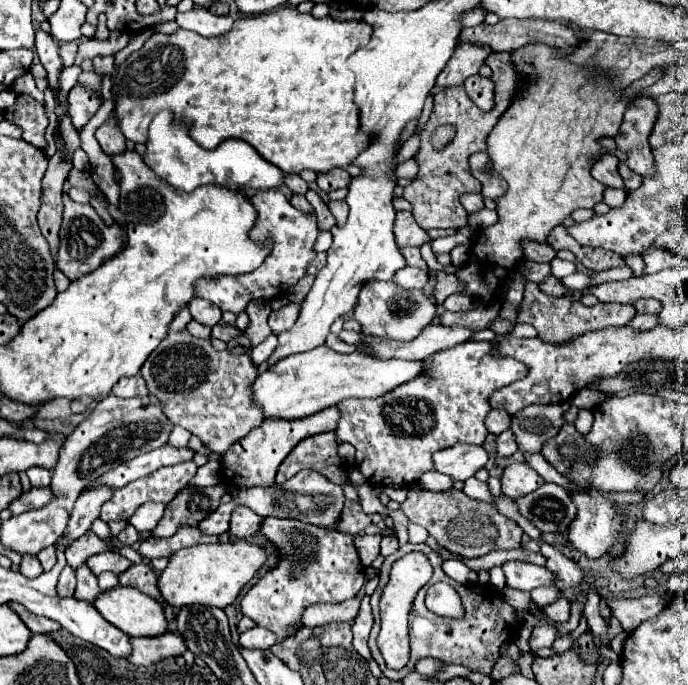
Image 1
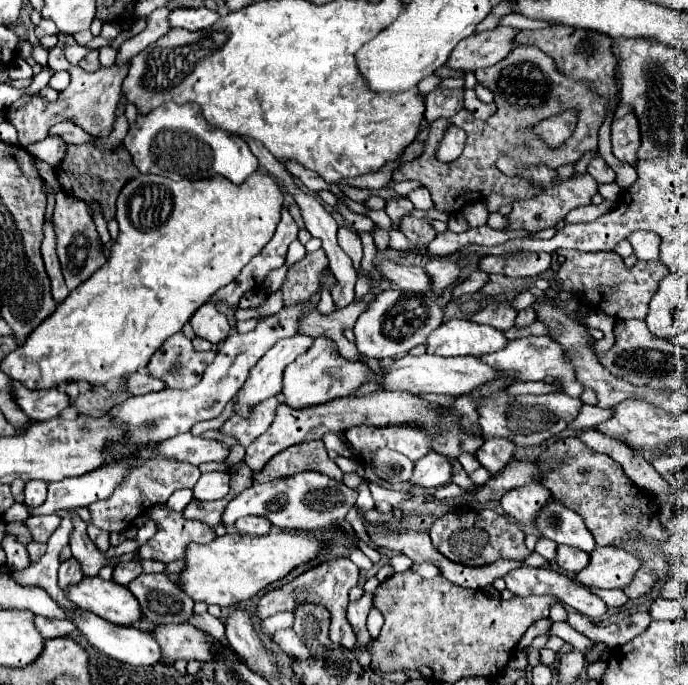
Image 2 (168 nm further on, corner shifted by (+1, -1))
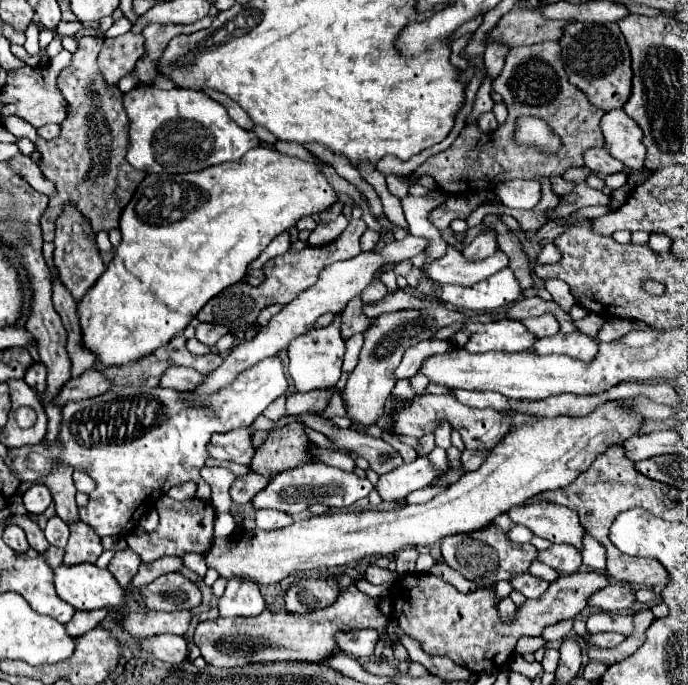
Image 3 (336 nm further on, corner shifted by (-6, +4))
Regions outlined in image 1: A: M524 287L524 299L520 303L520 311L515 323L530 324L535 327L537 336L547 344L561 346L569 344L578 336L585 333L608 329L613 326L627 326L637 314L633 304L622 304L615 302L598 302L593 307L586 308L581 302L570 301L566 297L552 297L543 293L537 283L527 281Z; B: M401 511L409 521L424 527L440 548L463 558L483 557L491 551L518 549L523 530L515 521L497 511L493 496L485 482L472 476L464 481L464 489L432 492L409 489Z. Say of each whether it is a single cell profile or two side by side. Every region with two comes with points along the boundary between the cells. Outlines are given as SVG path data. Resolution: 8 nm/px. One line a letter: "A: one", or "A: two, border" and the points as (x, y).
A: one
B: two, border (460, 490), (472, 498), (478, 498), (492, 504)

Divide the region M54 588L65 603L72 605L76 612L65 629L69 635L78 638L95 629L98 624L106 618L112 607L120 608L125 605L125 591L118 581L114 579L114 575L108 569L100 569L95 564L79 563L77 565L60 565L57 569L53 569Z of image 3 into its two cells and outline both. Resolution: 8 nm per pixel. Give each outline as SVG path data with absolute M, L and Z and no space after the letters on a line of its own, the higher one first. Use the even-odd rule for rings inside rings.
M79 563L77 565L60 565L53 569L54 588L65 603L72 605L76 610L90 611L112 607L120 608L125 605L125 591L114 575L108 569L100 569L95 564Z
M108 608L95 609L90 611L76 610L74 616L65 624L69 635L78 638L95 629L98 624L108 615Z

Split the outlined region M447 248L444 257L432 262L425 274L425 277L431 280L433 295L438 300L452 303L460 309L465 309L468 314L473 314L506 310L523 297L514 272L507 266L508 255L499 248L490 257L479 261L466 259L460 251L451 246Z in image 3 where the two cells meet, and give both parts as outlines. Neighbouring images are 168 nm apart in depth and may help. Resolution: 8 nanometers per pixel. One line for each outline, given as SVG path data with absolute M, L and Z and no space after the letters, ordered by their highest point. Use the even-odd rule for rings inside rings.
M451 246L447 248L444 257L437 259L428 266L425 274L427 279L439 284L469 287L483 281L483 279L488 279L494 273L505 269L509 264L508 255L499 248L490 257L479 261L466 259L460 251Z
M508 266L469 287L439 284L433 280L430 283L438 300L465 309L468 314L506 310L523 297L516 276Z

